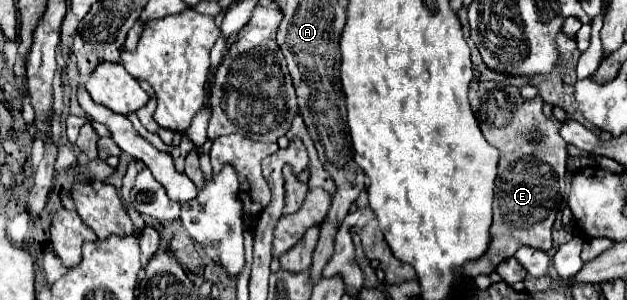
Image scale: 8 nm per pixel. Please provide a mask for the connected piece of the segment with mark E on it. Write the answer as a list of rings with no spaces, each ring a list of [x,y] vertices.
[[[474,68],[474,88],[470,90],[470,106],[472,112],[476,114],[476,120],[480,124],[480,130],[488,144],[500,150],[500,160],[498,160],[498,178],[496,178],[496,196],[494,196],[494,222],[490,228],[490,246],[488,250],[476,258],[464,264],[458,272],[466,278],[476,278],[480,274],[492,274],[500,262],[510,258],[520,246],[532,246],[538,250],[548,252],[552,248],[552,224],[556,220],[556,212],[562,204],[562,190],[566,188],[566,142],[558,134],[560,122],[550,120],[542,114],[542,98],[534,100],[522,100],[520,90],[512,84],[510,78],[496,74],[490,80],[484,80],[476,68]]]

